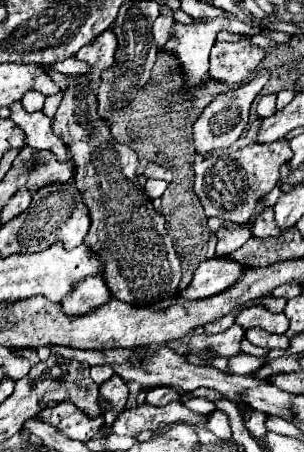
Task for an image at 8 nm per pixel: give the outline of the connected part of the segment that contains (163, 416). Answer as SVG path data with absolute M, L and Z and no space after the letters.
M179 400L169 402L165 406L149 406L149 402L145 402L133 408L125 408L121 414L117 414L113 422L113 432L121 436L137 436L143 430L161 430L171 422L205 426L207 416L191 412Z

